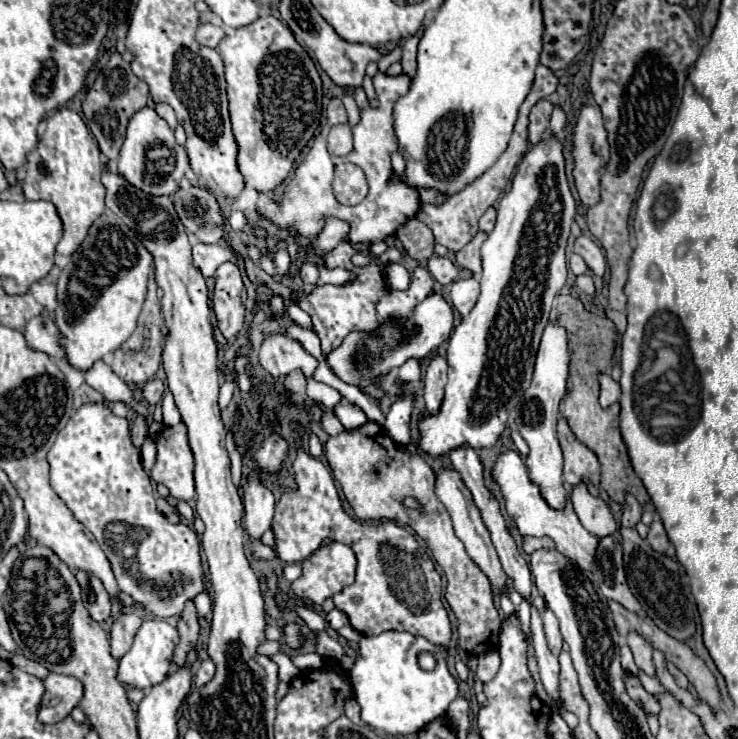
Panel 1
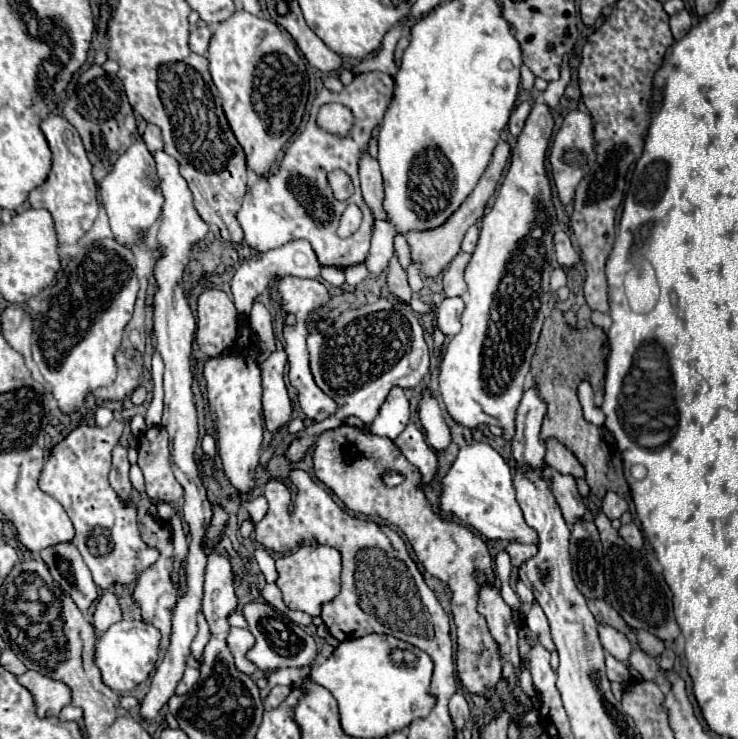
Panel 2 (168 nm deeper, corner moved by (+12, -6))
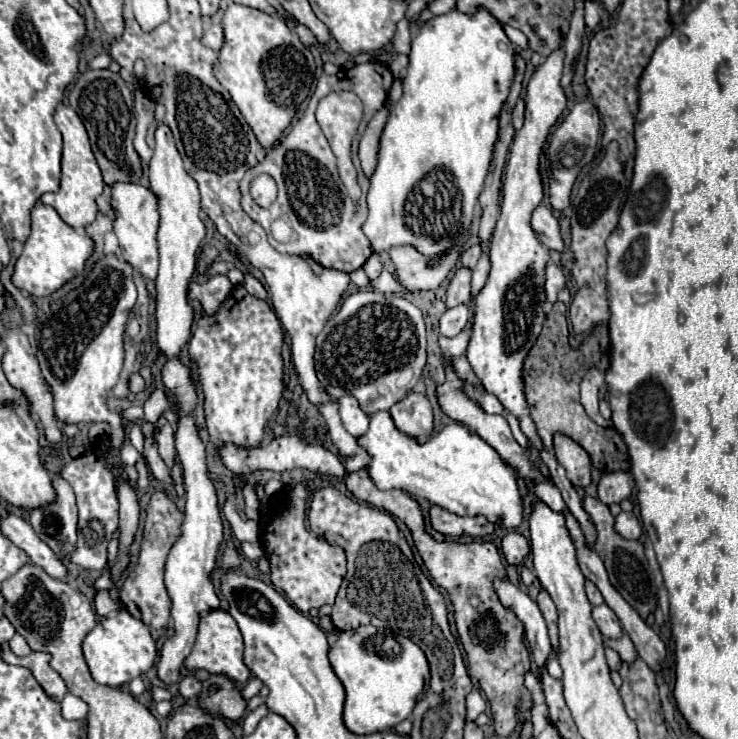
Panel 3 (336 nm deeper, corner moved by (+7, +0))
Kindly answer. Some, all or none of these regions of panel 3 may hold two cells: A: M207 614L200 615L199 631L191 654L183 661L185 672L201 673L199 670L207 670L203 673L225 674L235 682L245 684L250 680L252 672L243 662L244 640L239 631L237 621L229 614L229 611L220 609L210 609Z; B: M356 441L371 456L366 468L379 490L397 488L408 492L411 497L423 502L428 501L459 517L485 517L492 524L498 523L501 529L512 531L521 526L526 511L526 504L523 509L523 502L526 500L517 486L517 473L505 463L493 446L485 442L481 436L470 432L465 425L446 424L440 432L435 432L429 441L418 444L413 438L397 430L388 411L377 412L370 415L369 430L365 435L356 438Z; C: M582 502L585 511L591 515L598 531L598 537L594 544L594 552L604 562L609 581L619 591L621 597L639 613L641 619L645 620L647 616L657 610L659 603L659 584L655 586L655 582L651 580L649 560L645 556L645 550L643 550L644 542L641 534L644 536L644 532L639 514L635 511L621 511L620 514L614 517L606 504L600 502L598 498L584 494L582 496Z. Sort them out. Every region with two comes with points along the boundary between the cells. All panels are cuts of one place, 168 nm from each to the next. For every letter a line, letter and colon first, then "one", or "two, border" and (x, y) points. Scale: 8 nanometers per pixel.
A: one
B: one
C: two, border (615, 517), (614, 529), (618, 533), (627, 539), (641, 540)

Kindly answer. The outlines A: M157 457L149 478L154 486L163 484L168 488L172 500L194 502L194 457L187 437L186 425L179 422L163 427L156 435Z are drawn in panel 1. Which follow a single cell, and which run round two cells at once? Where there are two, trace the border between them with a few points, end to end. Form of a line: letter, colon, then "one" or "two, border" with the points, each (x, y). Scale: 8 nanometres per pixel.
A: one

